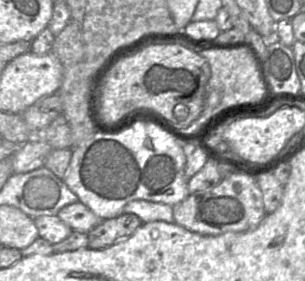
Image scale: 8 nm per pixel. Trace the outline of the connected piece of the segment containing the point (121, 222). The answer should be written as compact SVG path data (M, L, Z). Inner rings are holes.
M123 213L117 217L101 220L88 233L88 247L102 249L132 235L143 224L135 214Z

